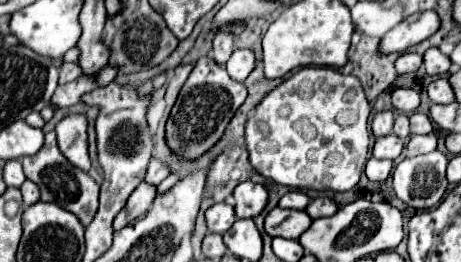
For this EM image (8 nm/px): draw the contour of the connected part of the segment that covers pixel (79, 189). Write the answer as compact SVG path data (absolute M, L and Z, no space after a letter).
M48 132L46 134L46 142L44 148L22 160L24 164L24 174L28 180L32 180L42 194L44 202L54 202L60 208L72 212L78 216L78 220L82 222L82 226L88 226L98 210L98 184L94 182L94 178L84 172L84 170L76 170L76 166L72 166L72 162L68 162L68 158L64 158L64 154L60 154L60 148L56 146L56 132Z

